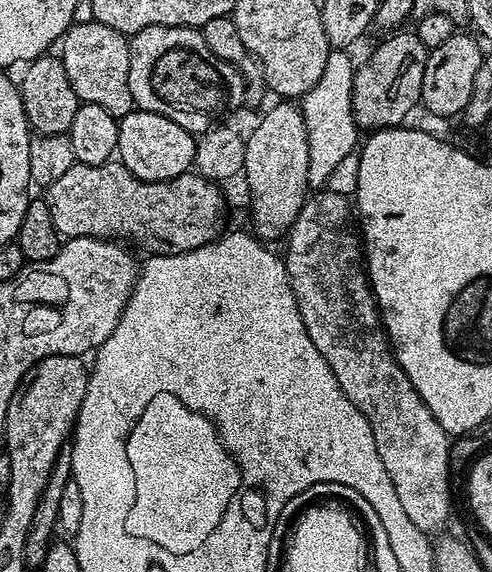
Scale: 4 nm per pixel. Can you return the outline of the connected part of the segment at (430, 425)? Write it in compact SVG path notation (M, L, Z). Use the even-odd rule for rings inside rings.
M321 189L310 194L309 198L305 200L305 210L299 213L297 222L294 223L288 233L289 248L283 251L283 255L285 268L289 274L289 284L293 290L295 301L299 305L299 313L303 325L307 329L307 337L311 337L315 349L319 349L319 353L323 353L323 361L327 361L327 365L331 365L331 369L335 373L345 396L367 417L367 421L371 425L371 433L375 437L375 449L379 449L379 461L383 461L383 469L387 469L387 477L391 477L391 481L399 493L399 501L407 512L407 517L411 517L411 522L414 525L419 525L421 531L434 533L433 531L439 530L449 519L449 507L451 507L449 496L449 444L451 436L448 431L444 431L439 425L439 421L435 421L431 409L427 409L423 397L419 397L419 393L411 385L407 373L403 373L403 369L397 363L397 356L390 344L389 336L385 333L385 326L381 324L381 311L377 308L377 298L373 295L373 288L369 286L369 273L365 266L365 256L363 254L363 240L355 226L354 208L351 206L350 200L348 203L347 200L341 199L339 192L329 190Z

